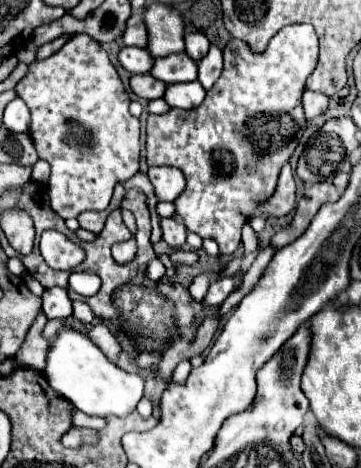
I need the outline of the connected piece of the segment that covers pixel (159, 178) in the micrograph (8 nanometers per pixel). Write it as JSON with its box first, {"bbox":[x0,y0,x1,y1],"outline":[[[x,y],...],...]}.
{"bbox":[149,168,185,202],"outline":[[[149,168],[149,180],[155,186],[155,194],[159,200],[167,200],[173,202],[183,190],[185,190],[185,176],[181,174],[181,170],[177,168]]]}

